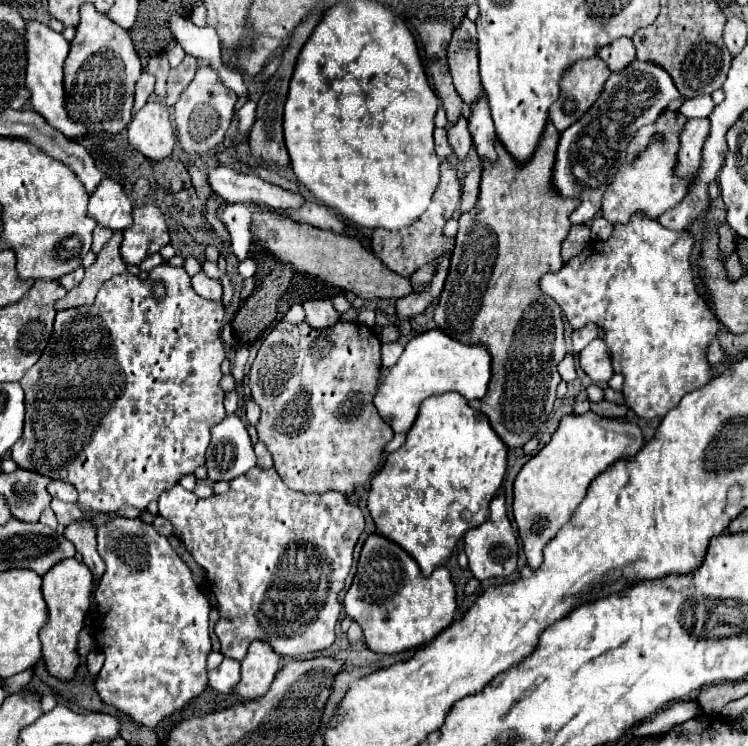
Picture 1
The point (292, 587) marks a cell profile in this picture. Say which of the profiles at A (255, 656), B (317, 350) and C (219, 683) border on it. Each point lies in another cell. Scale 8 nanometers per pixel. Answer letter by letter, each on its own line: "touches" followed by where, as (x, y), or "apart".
A: touches (265, 641)
B: touches (304, 491)
C: touches (232, 658)

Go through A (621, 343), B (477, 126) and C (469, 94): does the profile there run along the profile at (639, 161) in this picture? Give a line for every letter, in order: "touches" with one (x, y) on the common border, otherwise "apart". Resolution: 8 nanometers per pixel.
A: touches (636, 215)
B: apart
C: apart

